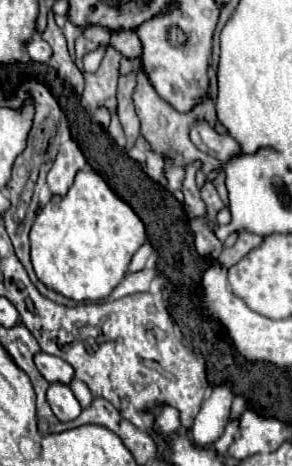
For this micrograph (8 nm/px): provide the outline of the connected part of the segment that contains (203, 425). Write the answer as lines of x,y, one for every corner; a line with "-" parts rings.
223,382
213,388
211,396
203,402
203,408
191,428
191,436
197,446
211,446
221,436
231,412
231,402
231,382

